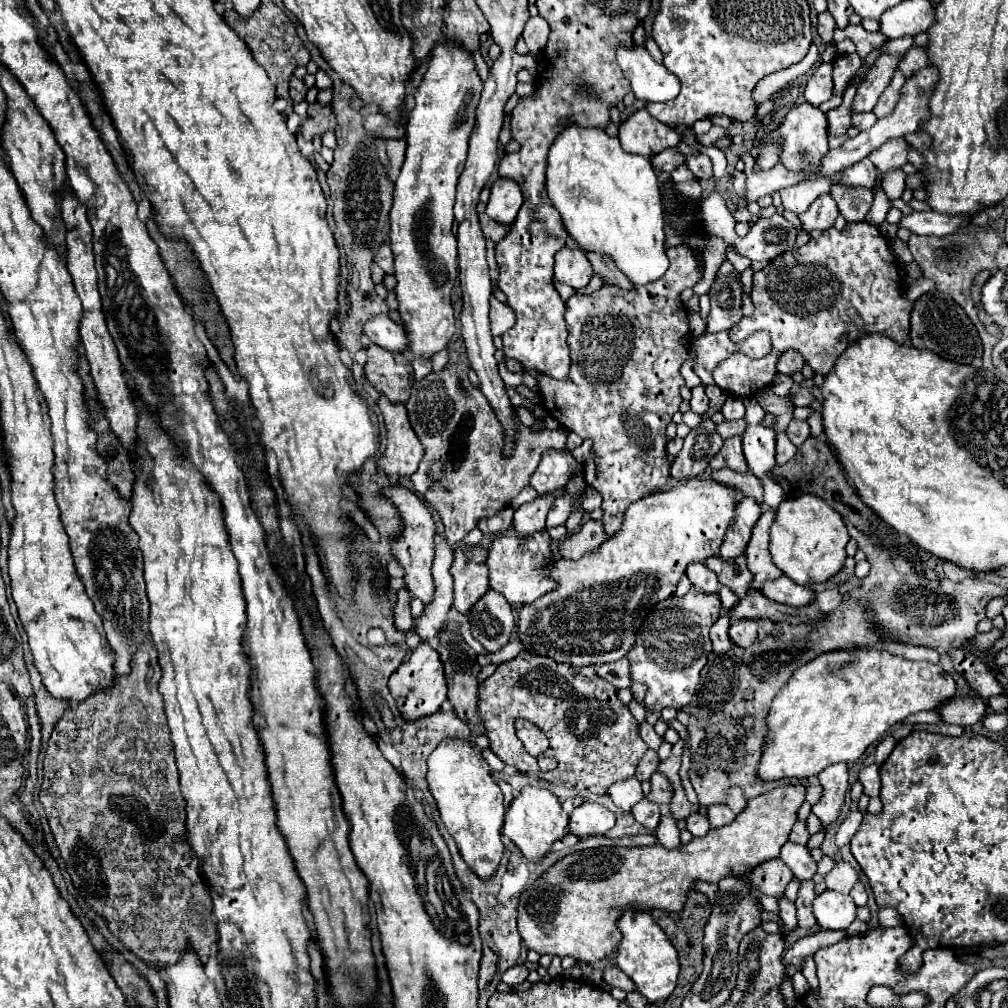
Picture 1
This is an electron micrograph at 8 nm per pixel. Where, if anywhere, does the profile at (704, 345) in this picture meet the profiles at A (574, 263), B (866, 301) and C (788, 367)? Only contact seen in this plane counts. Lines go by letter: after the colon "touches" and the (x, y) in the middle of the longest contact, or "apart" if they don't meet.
A: apart
B: touches (716, 365)
C: apart

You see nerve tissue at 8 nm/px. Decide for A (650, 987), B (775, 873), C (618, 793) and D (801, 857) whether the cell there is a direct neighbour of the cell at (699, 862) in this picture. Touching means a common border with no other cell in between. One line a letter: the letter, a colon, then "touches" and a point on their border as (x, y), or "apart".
A: touches (619, 916)
B: touches (756, 865)
C: apart
D: touches (782, 847)

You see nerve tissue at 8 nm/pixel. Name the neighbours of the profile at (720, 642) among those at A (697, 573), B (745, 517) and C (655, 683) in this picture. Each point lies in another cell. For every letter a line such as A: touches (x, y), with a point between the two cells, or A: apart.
A: apart
B: apart
C: touches (709, 630)

